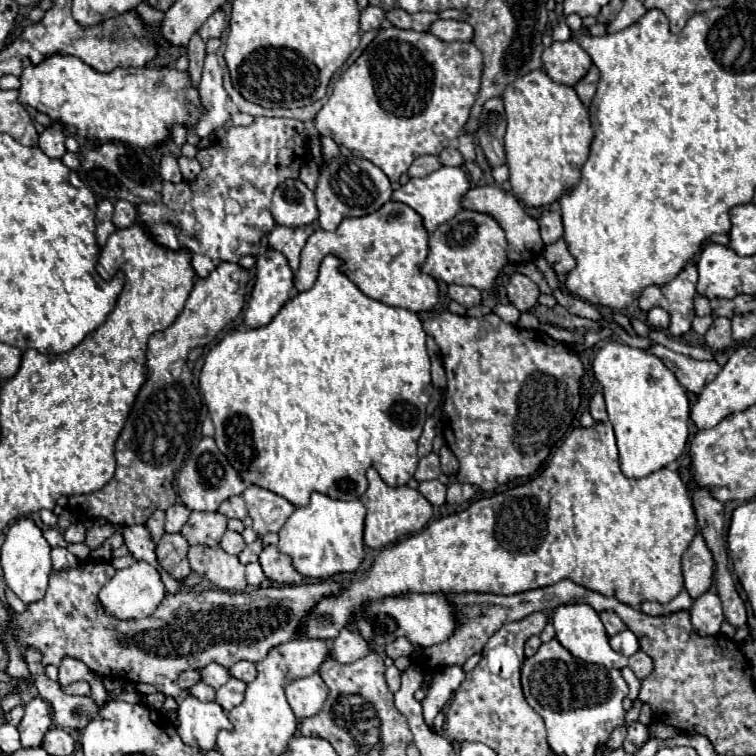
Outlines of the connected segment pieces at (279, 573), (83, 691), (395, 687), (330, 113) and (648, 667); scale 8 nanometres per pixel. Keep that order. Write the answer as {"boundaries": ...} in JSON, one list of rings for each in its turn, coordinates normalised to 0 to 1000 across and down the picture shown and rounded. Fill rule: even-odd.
{"boundaries":[[[[356,721],[345,729],[343,745],[348,750],[351,763],[358,771],[369,774],[398,774],[401,763],[385,750],[385,739],[380,734],[372,734],[364,721]]],[[[102,901],[102,903],[81,909],[81,914],[89,917],[89,919],[118,919],[118,906],[110,903],[110,901]]],[[[522,880],[509,888],[509,898],[512,898],[515,914],[517,914],[517,917],[525,917],[525,914],[528,914],[528,906],[530,906],[530,890],[528,890],[528,885],[525,885]]],[[[525,36],[501,38],[501,46],[488,57],[480,73],[440,112],[438,128],[417,155],[417,168],[446,192],[459,194],[470,208],[496,216],[515,239],[528,239],[549,208],[581,205],[607,181],[634,123],[634,97],[636,70],[626,57],[589,57],[567,44],[533,41]]],[[[843,861],[840,866],[832,869],[832,885],[840,890],[843,898],[853,898],[864,888],[864,874],[851,861]]]]}

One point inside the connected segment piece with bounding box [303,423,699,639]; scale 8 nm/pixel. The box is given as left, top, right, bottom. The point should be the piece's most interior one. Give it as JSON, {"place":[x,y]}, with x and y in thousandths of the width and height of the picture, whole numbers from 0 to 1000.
{"place":[770,688]}

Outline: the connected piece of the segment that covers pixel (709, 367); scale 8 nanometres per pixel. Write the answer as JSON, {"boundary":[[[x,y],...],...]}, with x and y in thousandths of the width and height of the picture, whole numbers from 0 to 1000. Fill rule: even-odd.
{"boundary":[[[864,456],[864,459],[858,459],[858,464],[864,470],[869,470],[893,493],[898,507],[911,520],[919,520],[919,522],[930,515],[933,507],[943,504],[954,488],[946,478],[922,478],[909,470],[893,467],[877,456]]]}

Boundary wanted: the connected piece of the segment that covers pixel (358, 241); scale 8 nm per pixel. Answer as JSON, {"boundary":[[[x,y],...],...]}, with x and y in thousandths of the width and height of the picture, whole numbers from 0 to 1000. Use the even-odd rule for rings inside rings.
{"boundary":[[[512,266],[491,284],[454,290],[443,306],[417,303],[398,332],[398,351],[390,361],[390,382],[396,388],[409,385],[419,372],[427,340],[443,337],[451,343],[451,361],[456,361],[485,393],[549,414],[567,411],[581,396],[581,382],[573,366],[557,361],[557,351],[562,348],[567,332],[565,319],[567,308],[560,303],[554,284],[533,269]]]}

